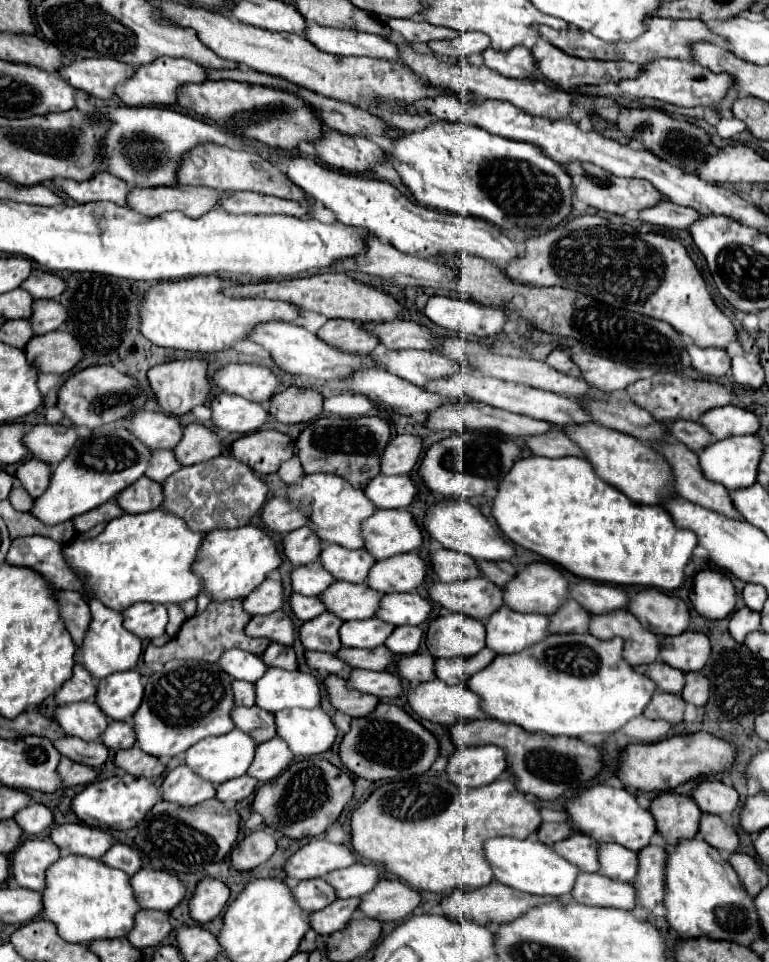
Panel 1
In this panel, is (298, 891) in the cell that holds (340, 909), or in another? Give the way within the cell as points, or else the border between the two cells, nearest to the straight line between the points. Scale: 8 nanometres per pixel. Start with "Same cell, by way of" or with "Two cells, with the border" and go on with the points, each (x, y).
Two cells, with the border (310, 913), (318, 912), (319, 910), (326, 908), (327, 906), (329, 906), (329, 904), (332, 904), (336, 899), (338, 899)

